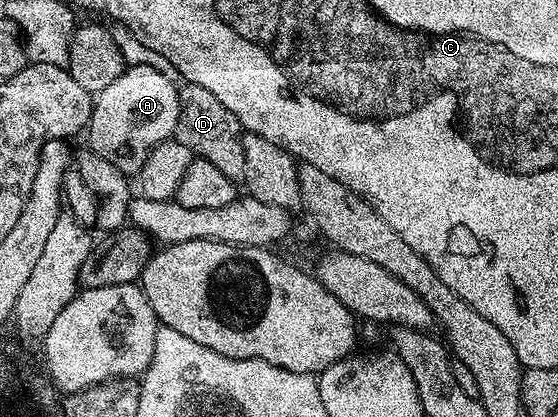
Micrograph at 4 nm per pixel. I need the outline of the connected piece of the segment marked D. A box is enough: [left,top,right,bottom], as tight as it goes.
[174,83,244,184]

